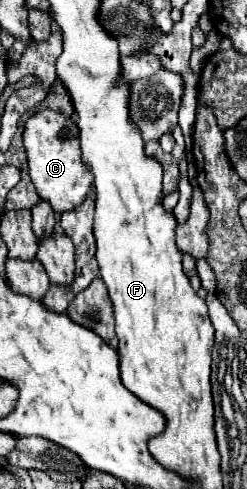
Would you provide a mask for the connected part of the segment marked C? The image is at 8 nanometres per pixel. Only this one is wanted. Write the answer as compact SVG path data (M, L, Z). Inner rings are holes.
M49 108L39 110L25 122L23 144L27 152L29 174L37 188L37 194L47 200L59 214L77 208L93 186L93 174L81 160L77 124L67 116L61 116L61 112Z

